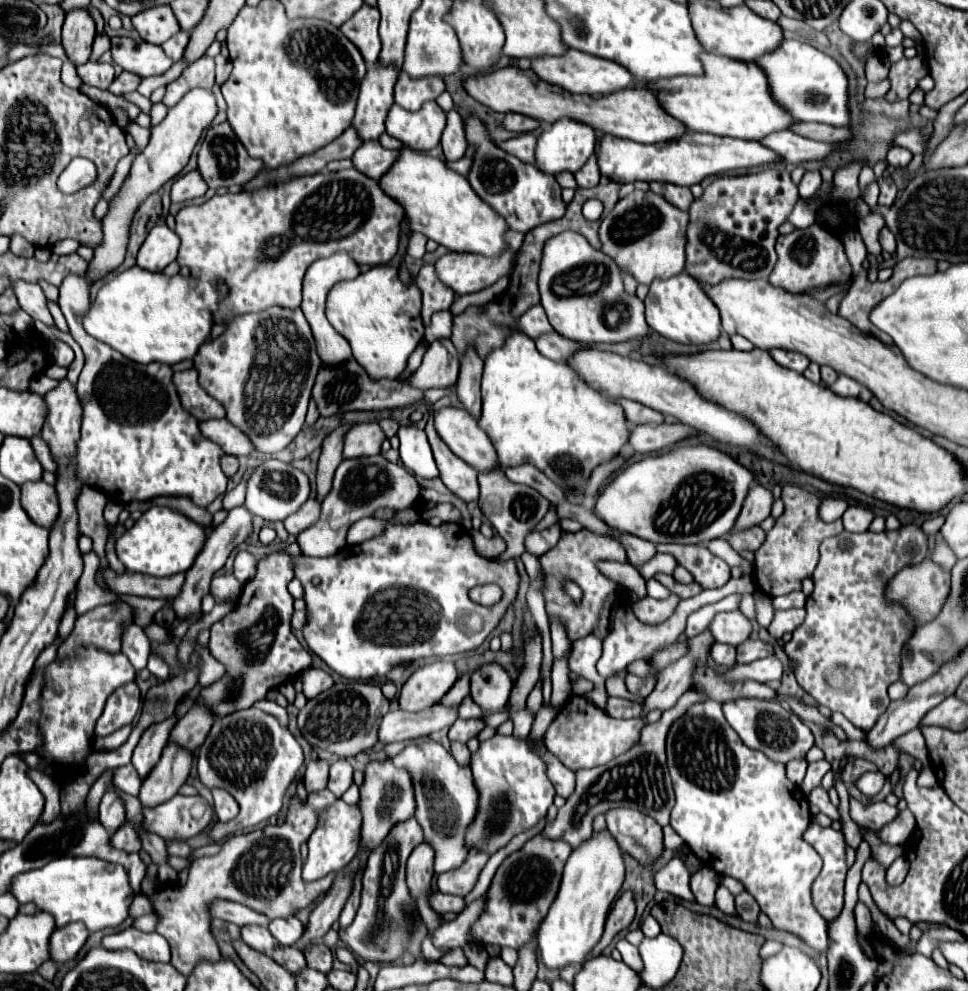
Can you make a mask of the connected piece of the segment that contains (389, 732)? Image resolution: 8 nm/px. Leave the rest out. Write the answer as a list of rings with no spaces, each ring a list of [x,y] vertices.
[[[433,704],[431,708],[425,708],[415,714],[403,710],[391,710],[383,716],[377,730],[377,738],[381,744],[405,742],[411,738],[429,736],[431,732],[451,726],[455,720],[457,720],[457,708],[445,708],[439,704]]]

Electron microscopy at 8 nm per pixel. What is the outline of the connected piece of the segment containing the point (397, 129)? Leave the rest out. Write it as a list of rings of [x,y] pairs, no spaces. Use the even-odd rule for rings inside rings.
[[[425,102],[417,112],[409,112],[397,104],[387,114],[387,134],[405,142],[405,146],[427,152],[441,140],[445,128],[445,112],[437,102]]]

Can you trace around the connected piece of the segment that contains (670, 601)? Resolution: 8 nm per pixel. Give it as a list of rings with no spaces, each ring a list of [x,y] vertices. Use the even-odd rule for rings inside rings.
[[[671,594],[665,600],[655,600],[655,598],[647,596],[633,604],[633,612],[637,612],[637,618],[645,624],[661,624],[669,616],[673,616],[679,602],[681,602],[681,598],[675,594]]]

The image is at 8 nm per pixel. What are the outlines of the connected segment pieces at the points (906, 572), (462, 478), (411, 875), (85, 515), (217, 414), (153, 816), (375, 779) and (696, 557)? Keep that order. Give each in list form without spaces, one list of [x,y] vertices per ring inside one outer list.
[[[931,558],[917,566],[903,568],[889,582],[889,596],[899,600],[915,618],[917,626],[935,618],[949,594],[949,574],[943,572]]]
[[[429,418],[429,424],[425,428],[437,468],[439,468],[439,478],[443,480],[443,484],[455,494],[459,496],[463,502],[473,502],[479,498],[479,484],[477,484],[477,472],[473,466],[465,464],[459,456],[455,456],[445,444],[443,440],[437,436],[435,428],[433,428],[433,420]]]
[[[425,840],[415,846],[415,850],[411,852],[411,856],[407,860],[407,886],[409,886],[409,892],[417,898],[421,916],[429,930],[435,930],[441,924],[439,914],[433,912],[427,904],[427,896],[433,888],[431,882],[435,876],[433,860],[435,860],[435,852],[433,852],[431,844]]]
[[[83,486],[75,500],[79,516],[79,532],[93,540],[93,550],[99,554],[99,558],[105,558],[105,542],[107,542],[107,522],[103,518],[105,504],[107,496],[91,486]]]
[[[183,370],[175,372],[173,382],[177,386],[181,404],[187,412],[191,412],[199,422],[211,420],[211,418],[225,418],[225,406],[209,396],[197,382],[197,370]]]
[[[173,796],[155,808],[143,808],[145,828],[163,840],[187,840],[211,824],[213,810],[201,796]]]
[[[389,758],[383,762],[371,762],[365,770],[365,782],[361,786],[359,808],[363,814],[361,844],[375,848],[397,822],[403,822],[415,814],[415,800],[413,800],[413,788],[411,788],[409,774],[405,770],[397,770],[389,762]]]
[[[659,544],[657,552],[675,556],[675,560],[685,566],[693,574],[695,582],[699,582],[703,588],[721,588],[731,578],[731,568],[721,558],[711,554],[703,544]]]

